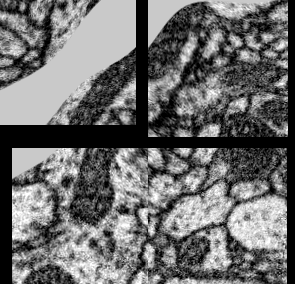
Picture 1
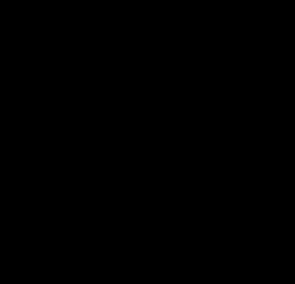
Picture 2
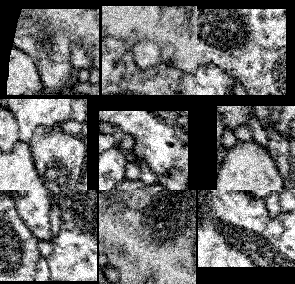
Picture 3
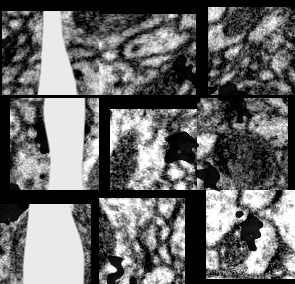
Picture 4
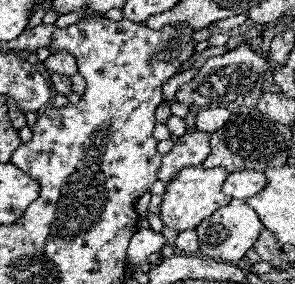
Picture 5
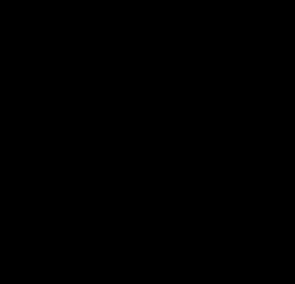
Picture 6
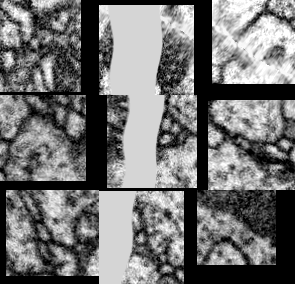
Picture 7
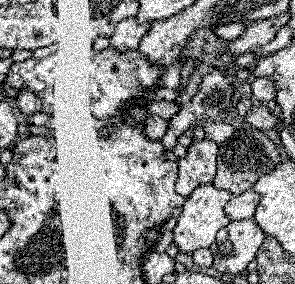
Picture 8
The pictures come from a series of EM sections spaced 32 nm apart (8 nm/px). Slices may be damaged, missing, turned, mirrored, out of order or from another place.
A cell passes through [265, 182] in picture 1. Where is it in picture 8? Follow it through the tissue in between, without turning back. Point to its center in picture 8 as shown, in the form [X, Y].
[239, 207]

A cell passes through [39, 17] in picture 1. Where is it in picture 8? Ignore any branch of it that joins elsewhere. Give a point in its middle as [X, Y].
[28, 102]

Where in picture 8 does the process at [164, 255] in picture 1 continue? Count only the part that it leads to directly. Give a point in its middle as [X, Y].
[203, 258]

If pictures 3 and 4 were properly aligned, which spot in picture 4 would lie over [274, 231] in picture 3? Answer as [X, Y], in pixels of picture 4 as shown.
[145, 180]

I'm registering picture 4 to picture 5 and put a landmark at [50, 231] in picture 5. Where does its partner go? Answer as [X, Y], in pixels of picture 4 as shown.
[6, 273]

